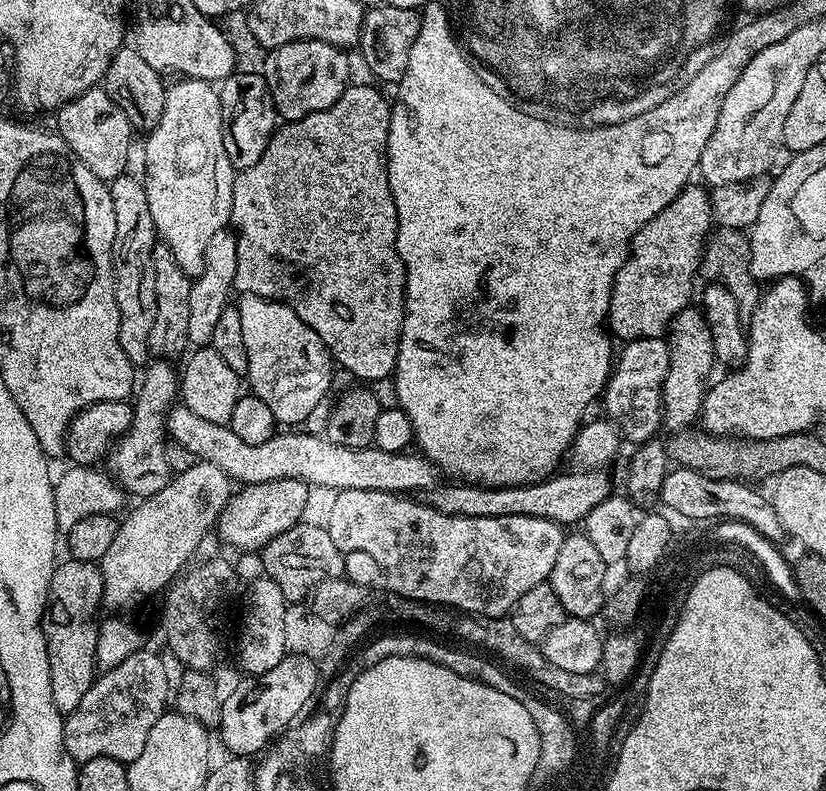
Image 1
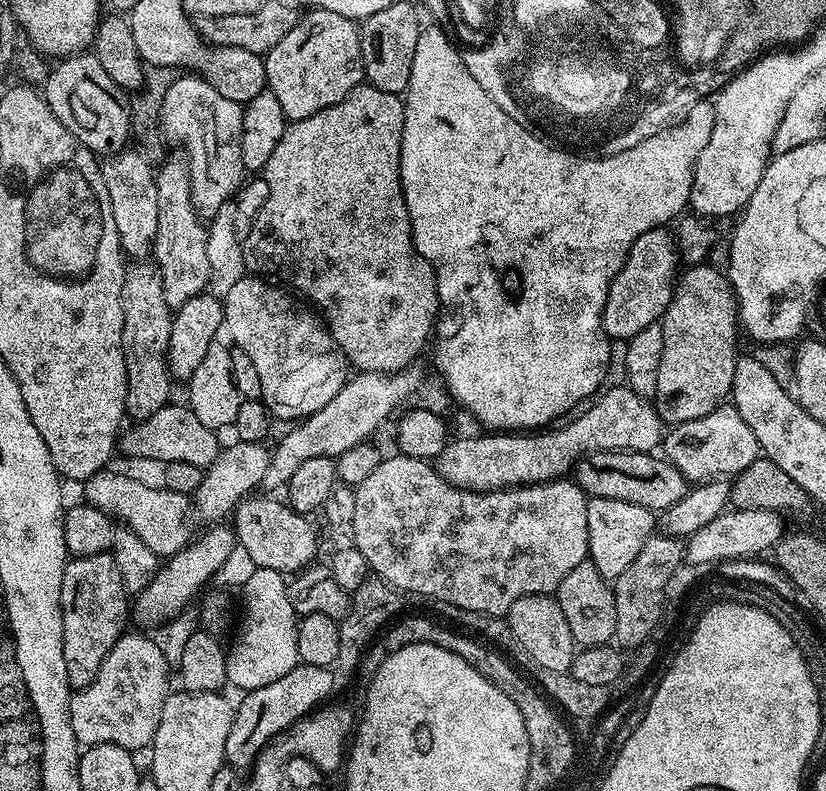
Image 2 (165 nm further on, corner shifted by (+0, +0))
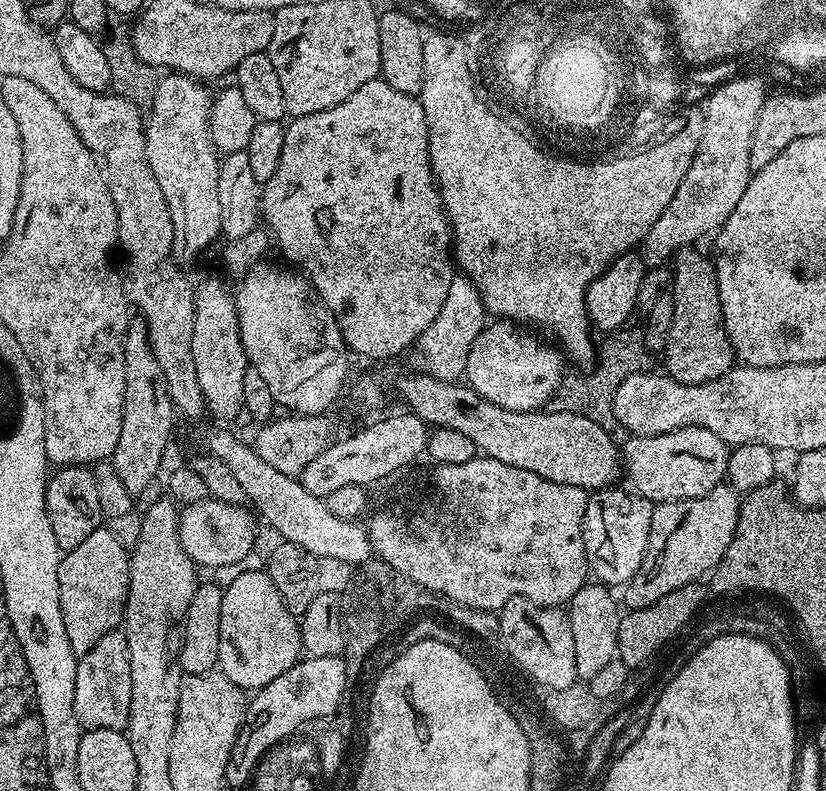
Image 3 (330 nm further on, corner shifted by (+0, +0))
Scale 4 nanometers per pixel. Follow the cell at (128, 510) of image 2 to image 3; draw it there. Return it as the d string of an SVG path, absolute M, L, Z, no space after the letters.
M211 498L183 505L180 512L182 550L186 550L193 564L201 569L214 570L218 566L230 566L234 562L242 562L242 558L246 558L246 554L250 554L257 547L257 521L254 516L252 521L251 515L253 516L253 513L247 507L218 502Z

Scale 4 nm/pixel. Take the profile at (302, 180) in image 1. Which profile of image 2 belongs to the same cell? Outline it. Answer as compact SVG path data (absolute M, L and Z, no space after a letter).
M361 82L354 90L350 90L350 94L346 94L346 98L342 102L338 102L334 106L326 106L326 110L318 110L318 114L310 114L310 118L302 118L301 120L293 120L287 125L282 134L282 138L278 138L278 146L274 146L274 154L270 154L270 162L266 162L266 166L262 169L262 177L268 183L268 197L264 200L264 205L260 208L260 213L256 216L256 221L252 224L252 229L247 229L246 239L244 240L244 266L249 273L255 274L261 278L271 278L273 281L279 282L281 285L289 286L293 284L302 295L308 300L313 300L317 304L315 307L322 313L323 319L328 325L328 330L332 337L336 340L337 346L344 354L344 359L357 373L362 372L399 372L400 369L409 367L413 363L412 360L420 351L429 343L430 337L433 335L436 327L436 317L441 311L440 299L438 298L438 286L436 285L436 275L432 269L432 264L422 254L418 254L418 250L414 244L412 237L412 227L410 226L410 214L406 210L406 198L402 194L402 178L400 177L400 147L402 146L402 126L404 125L404 102L397 93L387 92L386 90L378 90L370 83Z

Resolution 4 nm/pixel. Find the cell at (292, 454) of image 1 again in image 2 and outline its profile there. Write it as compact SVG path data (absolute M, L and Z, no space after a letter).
M627 386L607 388L579 413L581 416L577 420L569 419L564 422L569 424L556 426L561 428L536 430L531 434L496 430L484 434L488 436L449 439L442 454L436 457L434 467L442 479L454 486L471 492L493 492L499 488L544 484L547 480L567 477L575 469L577 460L589 452L652 452L659 449L662 444L662 421L656 413L655 403Z

